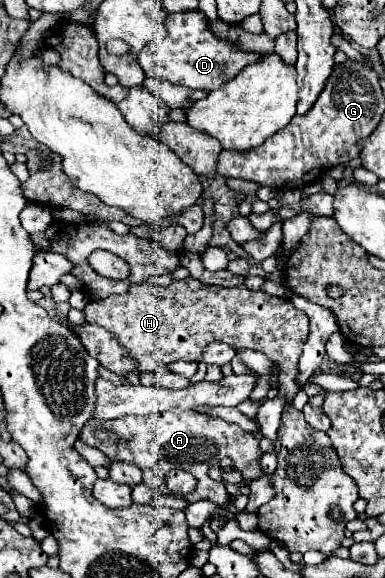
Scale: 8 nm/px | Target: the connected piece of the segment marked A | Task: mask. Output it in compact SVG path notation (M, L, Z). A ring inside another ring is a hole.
M174 408L174 410L150 414L150 416L122 416L116 420L106 420L100 426L98 424L92 426L88 420L80 432L80 440L86 442L88 446L98 448L100 452L104 452L110 460L124 460L124 462L136 464L144 474L144 482L158 492L168 490L166 474L172 468L184 468L184 470L192 472L198 480L198 486L192 494L184 496L188 502L210 500L216 504L228 504L226 484L216 482L208 476L208 470L226 456L232 458L234 468L242 474L244 480L250 482L250 480L256 480L262 476L260 458L264 452L260 450L258 440L254 438L252 432L244 432L238 424L224 422L222 418L210 418L210 416L194 412L194 410ZM94 428L108 428L108 430L116 432L122 442L98 442L94 438Z

